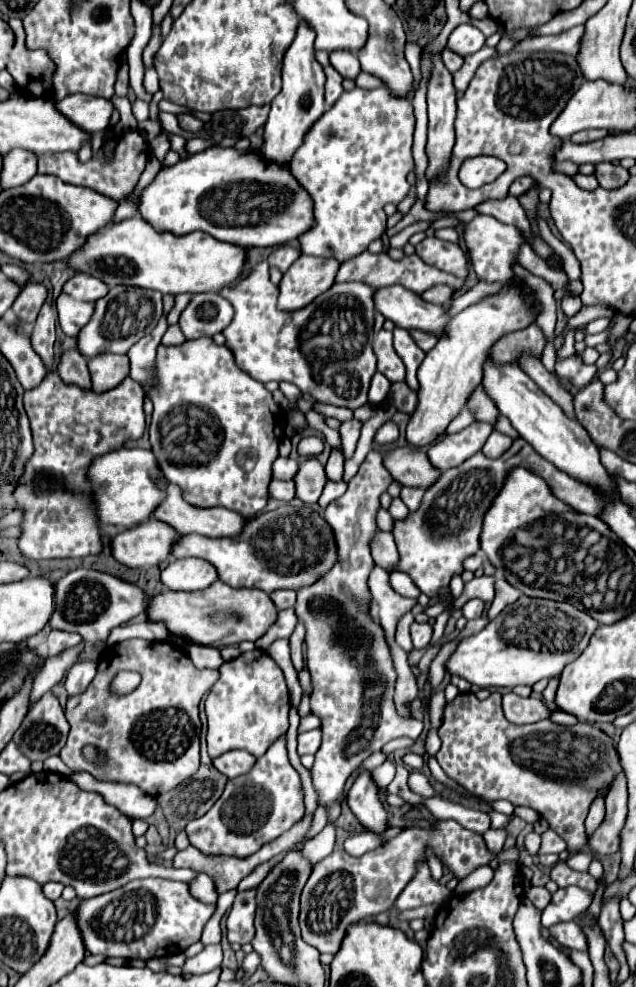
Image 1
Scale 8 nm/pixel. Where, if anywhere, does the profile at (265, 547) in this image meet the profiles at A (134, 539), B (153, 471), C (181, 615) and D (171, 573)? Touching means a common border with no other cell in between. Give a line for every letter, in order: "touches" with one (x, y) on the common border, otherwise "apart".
A: touches (173, 545)
B: apart
C: touches (243, 587)
D: touches (200, 558)

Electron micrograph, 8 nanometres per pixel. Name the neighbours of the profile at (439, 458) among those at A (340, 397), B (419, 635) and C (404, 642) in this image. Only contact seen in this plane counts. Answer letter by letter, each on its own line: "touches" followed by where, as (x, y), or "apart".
A: apart
B: apart
C: apart

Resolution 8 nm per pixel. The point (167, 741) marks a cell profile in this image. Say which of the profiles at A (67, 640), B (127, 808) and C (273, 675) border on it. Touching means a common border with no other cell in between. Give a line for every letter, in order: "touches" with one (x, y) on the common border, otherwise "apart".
A: apart
B: touches (116, 782)
C: touches (215, 682)

